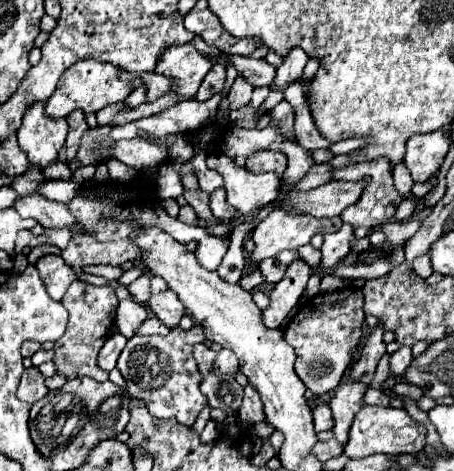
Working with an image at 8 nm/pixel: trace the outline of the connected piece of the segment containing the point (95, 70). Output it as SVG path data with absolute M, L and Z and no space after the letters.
M85 60L79 64L73 64L71 68L67 68L67 72L63 72L57 90L53 92L53 96L47 100L45 112L49 116L55 118L65 118L69 112L81 108L85 114L89 112L97 112L107 104L125 100L131 92L133 92L133 82L121 80L121 68L115 68L113 64L99 64L97 60Z

